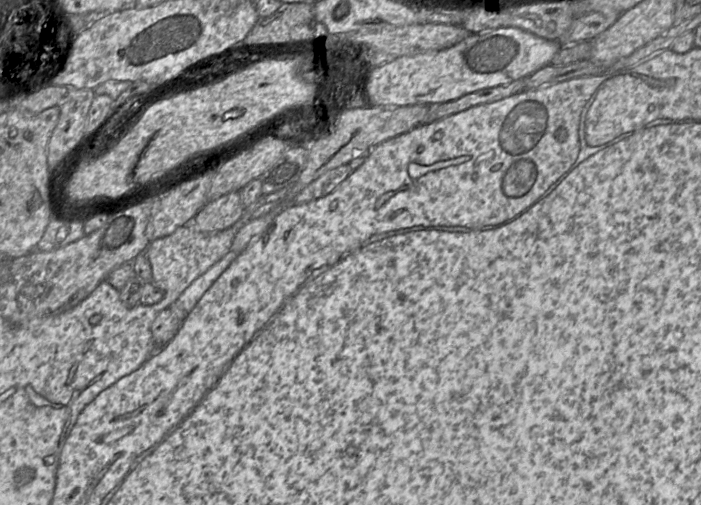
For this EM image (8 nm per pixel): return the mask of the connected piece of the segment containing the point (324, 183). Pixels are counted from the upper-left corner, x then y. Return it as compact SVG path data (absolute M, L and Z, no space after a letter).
M348 164L341 165L322 174L302 189L294 198L293 204L306 204L333 192L350 174Z

